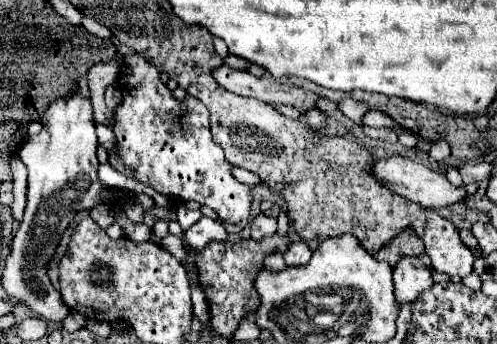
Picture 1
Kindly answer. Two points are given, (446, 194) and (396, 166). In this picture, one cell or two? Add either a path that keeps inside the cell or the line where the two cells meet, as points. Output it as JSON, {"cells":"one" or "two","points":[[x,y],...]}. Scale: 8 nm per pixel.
{"cells":"one","points":[[398,172]]}

